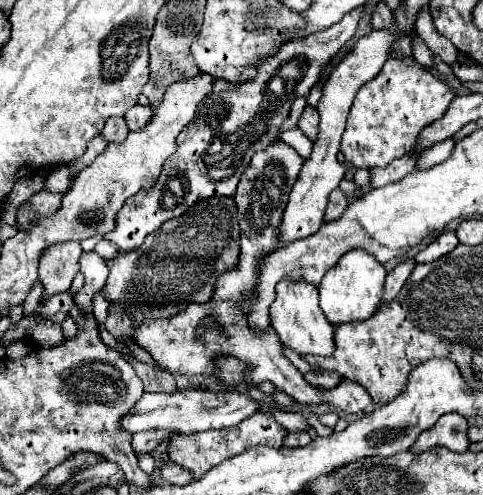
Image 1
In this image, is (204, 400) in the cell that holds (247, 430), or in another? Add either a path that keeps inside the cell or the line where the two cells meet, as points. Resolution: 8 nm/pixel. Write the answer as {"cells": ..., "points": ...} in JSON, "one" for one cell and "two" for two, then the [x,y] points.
{"cells":"two","points":[[178,433],[189,435],[202,431],[237,427],[244,419],[248,419],[254,413],[264,410]]}

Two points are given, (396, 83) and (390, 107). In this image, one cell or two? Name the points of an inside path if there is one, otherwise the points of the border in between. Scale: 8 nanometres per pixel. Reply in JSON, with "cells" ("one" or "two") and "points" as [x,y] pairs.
{"cells":"one","points":[[397,95]]}

